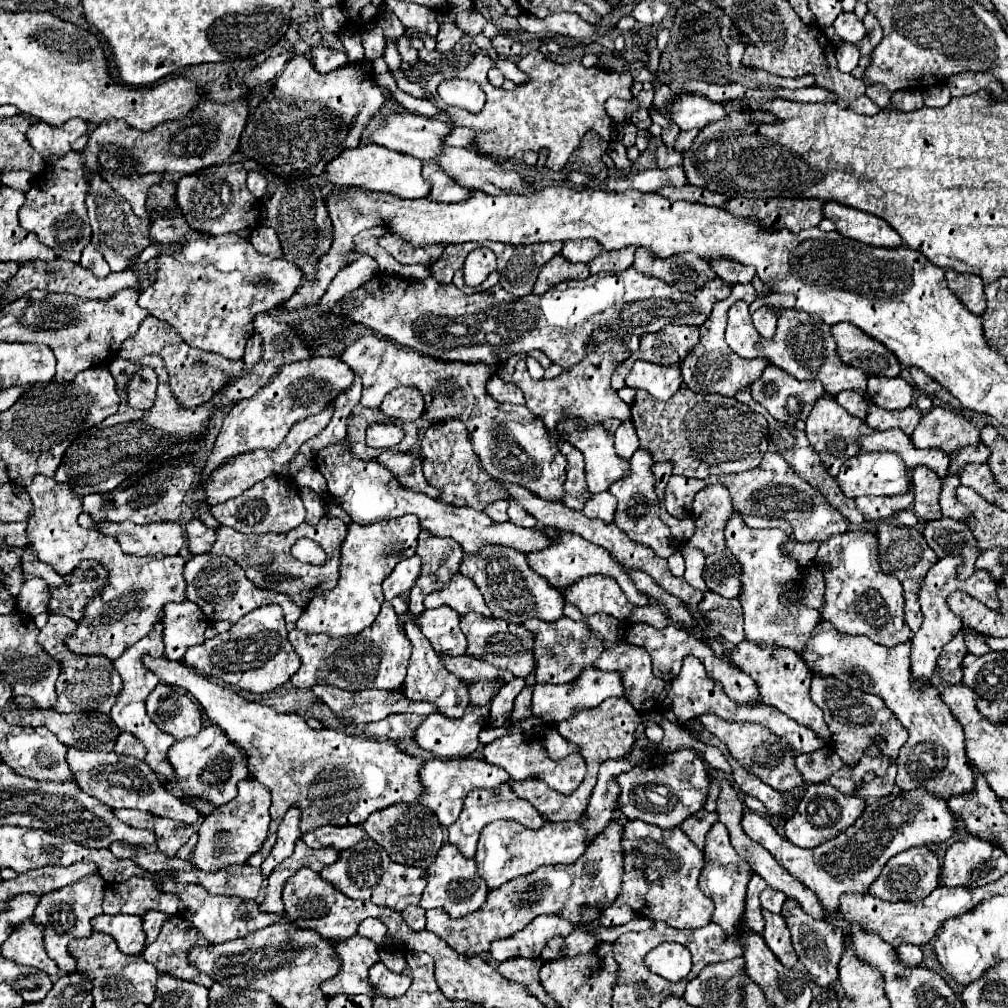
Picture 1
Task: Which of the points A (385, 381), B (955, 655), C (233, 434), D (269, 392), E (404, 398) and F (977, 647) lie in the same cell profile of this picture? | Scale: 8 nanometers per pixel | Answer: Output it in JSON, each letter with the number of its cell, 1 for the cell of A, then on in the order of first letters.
{"A":1,"B":2,"C":3,"D":3,"E":4,"F":5}

